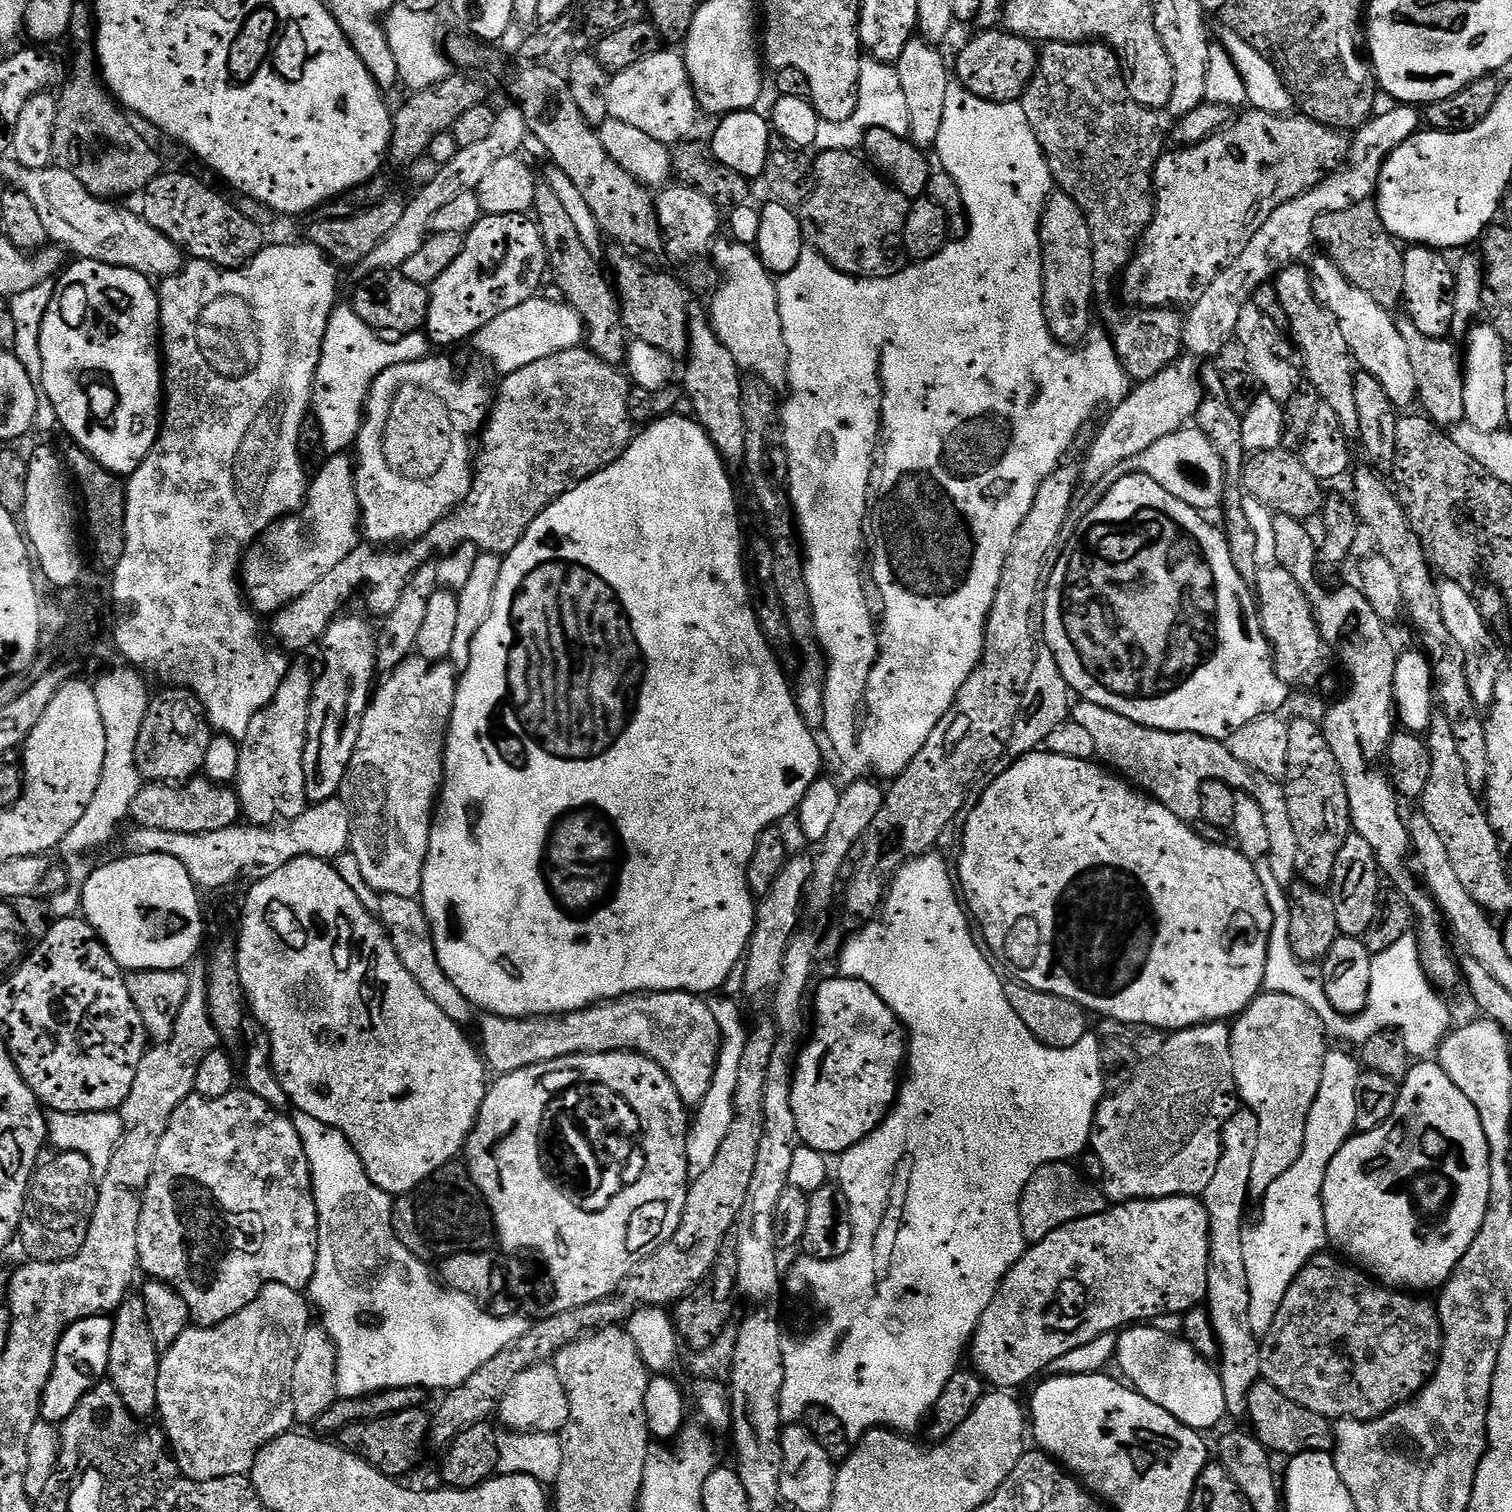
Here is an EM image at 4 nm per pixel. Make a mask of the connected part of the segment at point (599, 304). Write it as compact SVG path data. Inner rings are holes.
M545 182L537 183L532 208L540 225L544 249L548 252L550 280L552 276L563 303L569 304L582 318L588 351L602 358L602 362L613 366L623 365L626 360L626 329L613 285L604 278L599 266L601 263L586 250L565 207Z

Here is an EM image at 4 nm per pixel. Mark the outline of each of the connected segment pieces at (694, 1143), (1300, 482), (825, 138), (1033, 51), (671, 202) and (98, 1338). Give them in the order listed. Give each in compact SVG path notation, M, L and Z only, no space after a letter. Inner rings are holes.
M724 994L713 995L708 1000L710 1014L714 1014L714 1022L718 1022L720 1027L720 1056L716 1059L716 1069L710 1090L706 1092L706 1098L695 1109L694 1119L688 1129L688 1174L692 1178L706 1174L706 1170L710 1170L710 1165L714 1163L714 1154L718 1154L722 1142L726 1139L726 1134L730 1131L730 1122L734 1122L734 1090L738 1087L738 1062L742 1062L742 1054L746 1051L748 1041L748 1028L746 1020L744 1024L743 1010L730 997L720 995Z
M1283 446L1269 452L1257 452L1245 459L1242 488L1251 499L1253 496L1262 507L1269 508L1269 513L1305 522L1311 521L1311 516L1323 509L1326 499L1326 492L1320 489L1323 488L1321 481L1306 470L1297 453L1288 452Z
M871 58L861 59L860 86L858 88L858 106L844 124L835 124L829 120L818 126L818 138L815 147L820 152L830 150L856 150L861 147L862 137L869 128L885 128L899 136L908 136L910 130L910 110L906 110L906 98L902 95L902 82L891 64L883 64Z
M984 30L979 33L956 56L956 68L954 64L954 76L963 88L970 90L979 100L993 100L996 104L1011 104L1019 101L1024 95L1026 86L1032 81L1036 72L1038 48L1033 41L1025 36L1017 36L1016 33L1007 30Z
M679 182L672 185L674 185L673 188L661 187L654 196L656 220L659 224L660 235L663 236L662 248L676 260L696 262L709 255L712 245L721 235L722 212L713 200L706 198L706 194L687 188L685 184Z
M91 1316L82 1318L71 1324L62 1334L58 1342L58 1350L54 1358L54 1370L50 1374L50 1382L46 1382L46 1390L40 1403L40 1419L48 1424L61 1425L70 1414L74 1414L74 1406L94 1385L107 1377L110 1366L110 1344L114 1334L113 1317Z

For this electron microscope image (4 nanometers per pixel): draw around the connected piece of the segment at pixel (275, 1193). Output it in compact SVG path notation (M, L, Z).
M234 1090L222 1098L202 1098L195 1094L187 1096L178 1110L174 1110L170 1126L166 1126L166 1134L162 1134L162 1142L158 1142L154 1170L150 1174L150 1182L144 1188L143 1197L142 1214L138 1218L139 1271L143 1275L145 1272L145 1277L164 1281L178 1294L182 1294L182 1298L186 1298L188 1315L193 1325L212 1328L226 1322L226 1318L238 1314L238 1310L257 1300L261 1290L268 1284L281 1284L297 1290L307 1289L311 1285L318 1262L318 1206L312 1189L312 1167L306 1158L302 1138L291 1119L271 1108L254 1093Z

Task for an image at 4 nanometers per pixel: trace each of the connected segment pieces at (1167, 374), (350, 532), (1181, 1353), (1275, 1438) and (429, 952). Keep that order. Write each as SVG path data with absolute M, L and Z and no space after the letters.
M1179 359L1169 364L1152 380L1137 383L1119 404L1111 409L1108 421L1088 448L1088 457L1082 463L1082 480L1086 485L1106 481L1106 474L1112 467L1126 462L1126 458L1142 456L1154 442L1179 432L1195 417L1204 399L1199 377L1193 373L1190 361Z
M332 454L327 457L328 461L324 464L324 469L317 474L316 477L311 477L306 503L299 514L285 516L283 520L277 520L259 540L253 543L252 547L244 553L242 561L242 588L246 593L247 599L250 601L251 607L257 613L275 614L291 604L293 600L298 599L302 594L306 594L306 590L310 590L310 586L314 586L314 582L318 582L318 578L322 578L322 574L326 574L330 570L334 570L334 566L338 566L338 562L342 562L342 558L346 558L351 552L358 547L362 540L362 525L360 522L360 507L358 506L358 494L356 493L356 470L353 461L344 454Z
M1129 1326L1119 1333L1116 1341L1115 1363L1120 1363L1124 1371L1123 1379L1137 1392L1144 1395L1147 1400L1154 1402L1154 1406L1162 1406L1178 1422L1197 1430L1212 1428L1220 1419L1225 1419L1228 1407L1226 1406L1226 1394L1222 1394L1222 1382L1219 1371L1209 1361L1190 1347L1182 1338L1162 1334L1154 1326Z
M1260 1379L1248 1395L1248 1414L1247 1423L1252 1423L1251 1431L1257 1440L1268 1449L1269 1453L1277 1454L1281 1452L1284 1458L1291 1458L1302 1454L1303 1452L1326 1452L1331 1453L1336 1447L1336 1429L1333 1421L1327 1420L1322 1414L1314 1414L1314 1410L1306 1410L1302 1406L1298 1406L1294 1402L1290 1402L1290 1398L1286 1398L1286 1394L1282 1394L1282 1390L1278 1390L1270 1381Z
M399 894L380 896L378 902L380 902L378 919L388 932L389 938L392 939L392 945L402 966L406 966L406 970L410 970L414 982L418 982L418 986L422 986L422 990L429 996L430 1002L442 1006L446 1018L450 1018L458 1025L468 1026L474 1015L474 1009L470 1001L462 994L462 990L458 990L458 986L454 986L454 982L450 982L450 978L446 978L446 970L442 970L442 962L438 962L434 934L423 903L417 898L401 898Z

